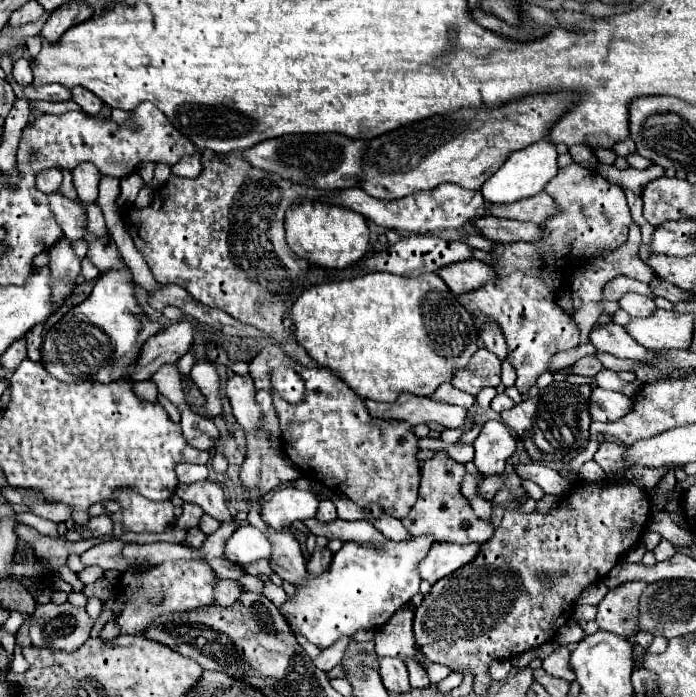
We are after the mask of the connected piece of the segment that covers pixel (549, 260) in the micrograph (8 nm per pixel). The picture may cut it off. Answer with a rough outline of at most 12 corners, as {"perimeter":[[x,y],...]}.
{"perimeter":[[571,163],[539,241],[493,245],[497,279],[457,295],[501,327],[527,393],[579,345],[571,269],[625,243],[623,189]]}

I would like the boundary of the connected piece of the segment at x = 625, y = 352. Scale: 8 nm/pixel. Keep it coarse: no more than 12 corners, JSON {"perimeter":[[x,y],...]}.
{"perimeter":[[621,325],[591,331],[601,353],[651,361],[659,351],[641,347]]}

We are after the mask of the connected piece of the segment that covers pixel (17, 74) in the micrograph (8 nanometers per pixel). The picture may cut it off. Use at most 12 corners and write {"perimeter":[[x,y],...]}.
{"perimeter":[[17,59],[13,79],[19,85],[31,85],[33,73],[27,59]]}

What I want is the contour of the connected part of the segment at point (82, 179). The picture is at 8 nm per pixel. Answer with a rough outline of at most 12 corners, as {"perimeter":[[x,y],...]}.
{"perimeter":[[91,163],[77,165],[73,185],[85,205],[97,201],[101,173]]}

